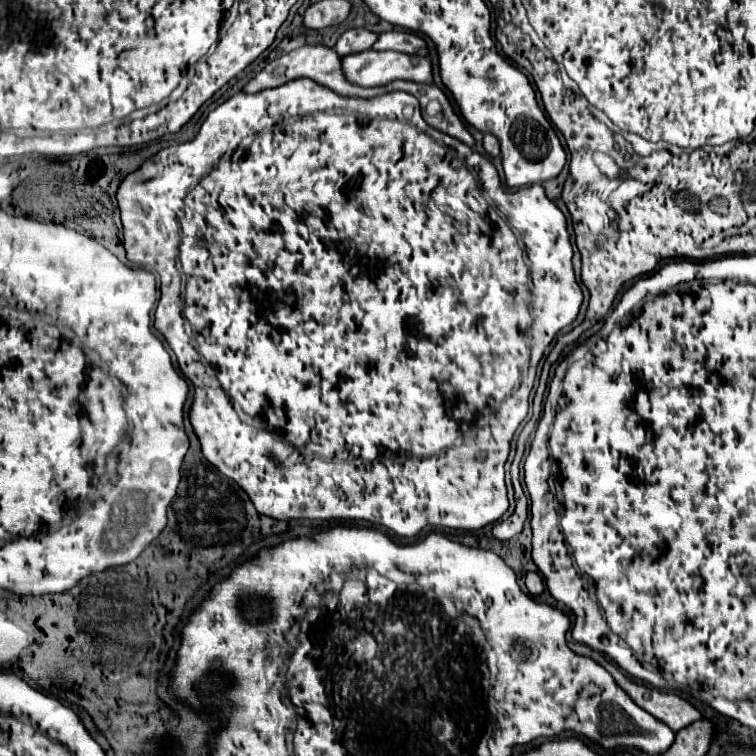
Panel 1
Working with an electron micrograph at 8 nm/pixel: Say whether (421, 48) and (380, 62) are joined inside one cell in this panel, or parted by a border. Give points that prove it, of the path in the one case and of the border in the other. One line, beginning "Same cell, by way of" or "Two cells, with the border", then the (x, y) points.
Two cells, with the border (372, 48), (375, 51), (392, 51), (404, 53), (407, 55), (420, 55), (423, 57), (428, 57)

